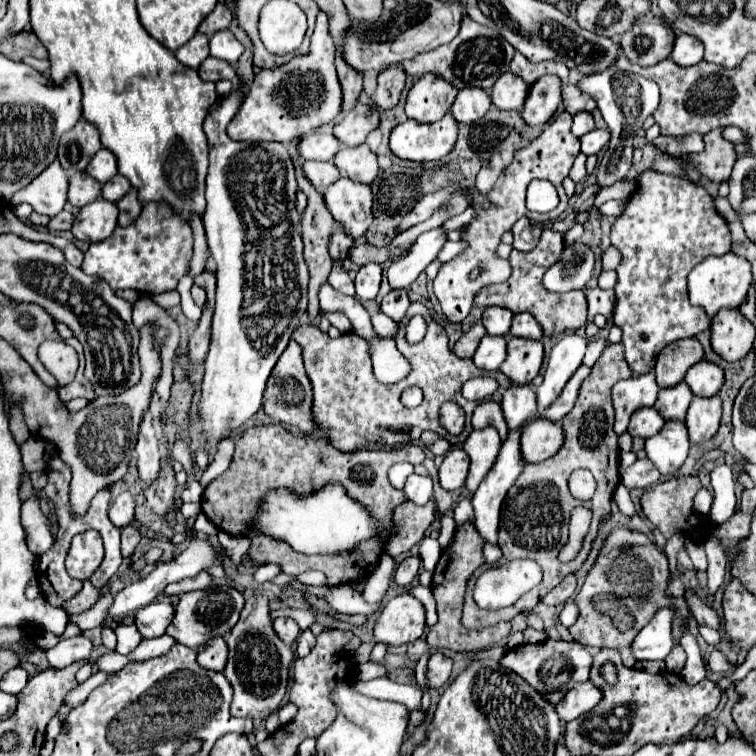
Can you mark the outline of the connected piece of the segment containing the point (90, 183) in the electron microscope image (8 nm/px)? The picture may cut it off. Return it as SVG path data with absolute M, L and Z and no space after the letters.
M74 172L70 176L70 190L68 190L68 202L72 206L86 206L94 200L100 198L100 190L102 184L98 180L94 180L92 176L88 176L86 172Z

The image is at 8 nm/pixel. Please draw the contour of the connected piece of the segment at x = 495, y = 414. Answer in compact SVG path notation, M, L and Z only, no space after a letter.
M482 402L476 410L474 410L474 416L472 416L472 426L476 430L482 430L486 426L494 426L500 434L502 440L506 440L508 436L508 426L504 422L504 416L502 416L502 410L500 410L500 404L496 402Z

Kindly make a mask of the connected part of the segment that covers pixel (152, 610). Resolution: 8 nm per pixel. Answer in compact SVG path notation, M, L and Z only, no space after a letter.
M152 602L136 612L136 628L142 638L156 638L162 636L174 616L172 604Z

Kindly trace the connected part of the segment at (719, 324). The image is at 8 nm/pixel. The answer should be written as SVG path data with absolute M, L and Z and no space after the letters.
M722 310L712 318L712 348L726 362L742 360L754 342L754 326L738 310Z

